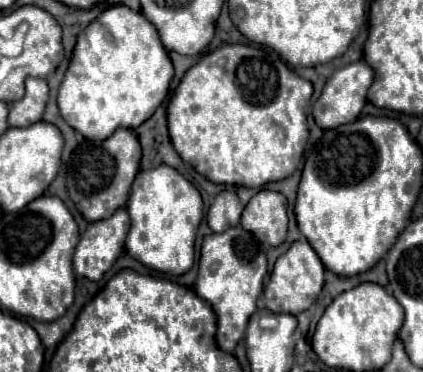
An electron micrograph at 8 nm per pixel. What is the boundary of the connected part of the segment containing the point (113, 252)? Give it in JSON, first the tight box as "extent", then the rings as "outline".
{"extent":[74,208,130,280],"outline":[[[126,208],[116,210],[106,220],[92,222],[76,246],[74,272],[88,280],[100,280],[124,252],[128,230],[130,218]]]}

